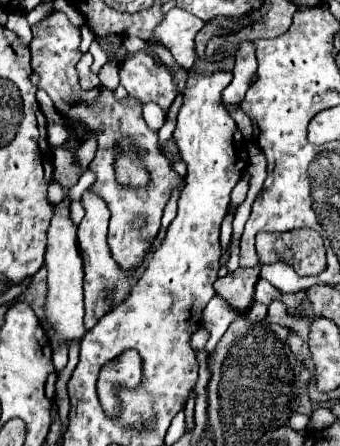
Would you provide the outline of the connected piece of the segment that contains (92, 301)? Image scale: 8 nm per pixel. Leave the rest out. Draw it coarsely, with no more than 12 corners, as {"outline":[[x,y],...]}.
{"outline":[[81,197],[85,327],[125,301],[135,279],[111,259],[107,203]]}

